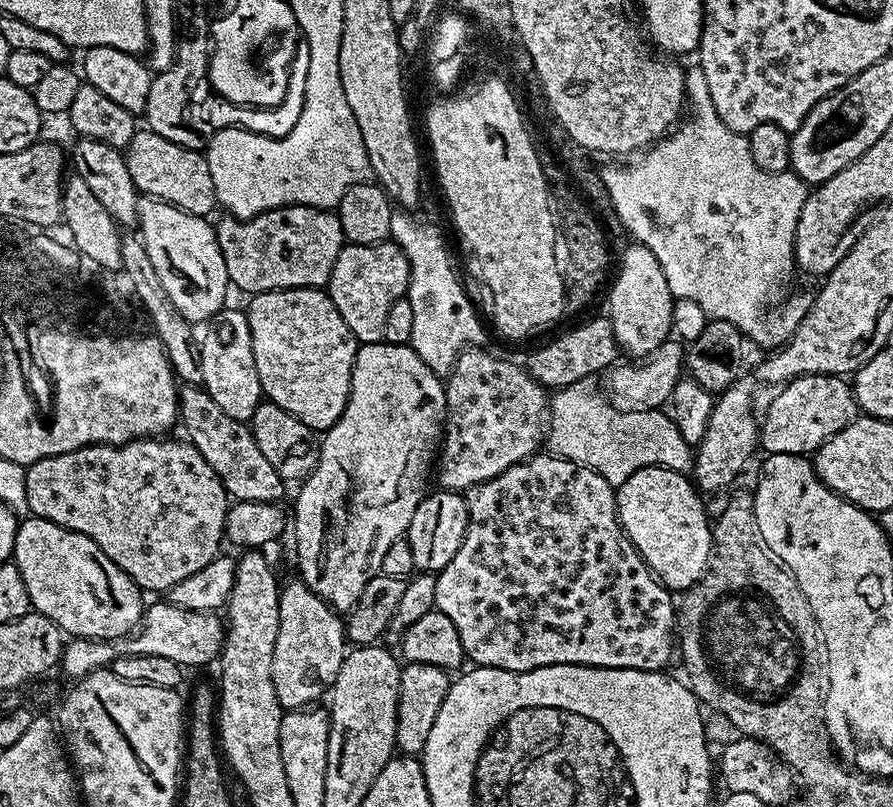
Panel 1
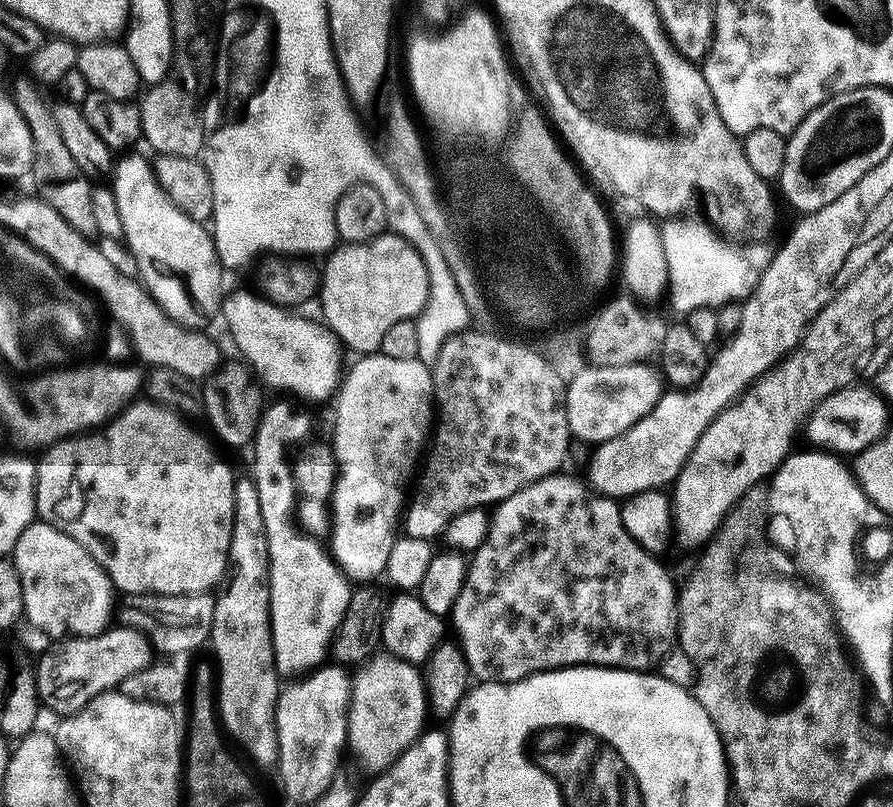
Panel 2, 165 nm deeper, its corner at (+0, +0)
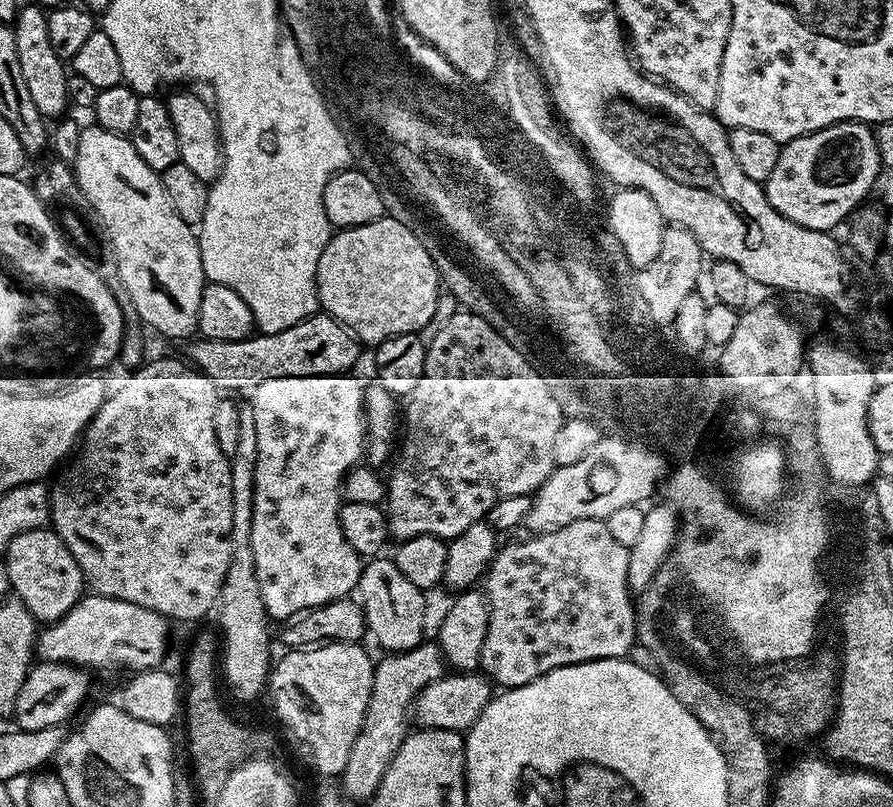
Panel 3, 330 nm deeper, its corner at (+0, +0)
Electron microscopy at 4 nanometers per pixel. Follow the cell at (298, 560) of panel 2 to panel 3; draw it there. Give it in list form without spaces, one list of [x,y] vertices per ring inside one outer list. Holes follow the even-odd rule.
[[[341,374],[338,376],[307,376],[306,378],[270,378],[267,382],[258,385],[251,393],[250,407],[254,410],[254,430],[258,430],[258,462],[254,470],[252,549],[258,574],[258,586],[262,590],[262,602],[273,621],[288,622],[313,608],[321,608],[332,600],[343,600],[351,593],[348,592],[351,588],[353,591],[359,585],[362,557],[343,537],[342,526],[339,524],[339,512],[342,505],[341,488],[344,478],[351,468],[361,463],[366,452],[368,421],[364,414],[365,391],[366,384],[363,384],[356,374]]]

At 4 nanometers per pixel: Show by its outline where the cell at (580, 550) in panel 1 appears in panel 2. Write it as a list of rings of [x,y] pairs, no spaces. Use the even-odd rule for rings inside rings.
[[[564,475],[542,478],[495,505],[486,538],[476,547],[475,552],[471,553],[468,574],[452,607],[450,622],[452,620],[460,634],[458,642],[466,654],[468,671],[477,681],[512,684],[515,680],[525,680],[535,672],[550,672],[558,668],[577,666],[652,670],[655,669],[652,667],[674,648],[674,641],[677,639],[677,582],[675,584],[671,574],[656,561],[659,559],[646,551],[626,530],[622,522],[620,504],[615,499],[595,494],[582,480],[580,482],[572,476]]]

